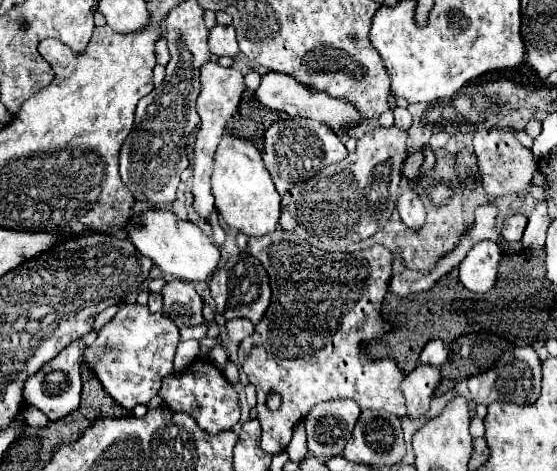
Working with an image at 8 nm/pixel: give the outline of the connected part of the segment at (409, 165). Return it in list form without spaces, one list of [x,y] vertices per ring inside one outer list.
[[[416,151],[414,155],[408,157],[404,173],[406,173],[410,179],[416,179],[416,177],[418,177],[418,167],[420,167],[420,163],[422,163],[422,151]]]

